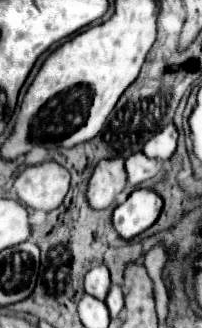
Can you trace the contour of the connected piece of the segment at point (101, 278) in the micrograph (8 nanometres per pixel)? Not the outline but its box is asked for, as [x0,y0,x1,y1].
[85,266,109,300]

